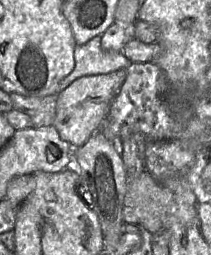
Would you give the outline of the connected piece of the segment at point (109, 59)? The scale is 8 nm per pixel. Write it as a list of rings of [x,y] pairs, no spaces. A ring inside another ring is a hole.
[[[97,35],[83,45],[76,44],[74,49],[75,66],[70,74],[64,77],[57,88],[57,92],[62,92],[71,83],[80,77],[86,75],[108,74],[119,69],[127,69],[131,65],[131,61],[124,55],[122,51],[106,51],[101,47],[102,35]]]

